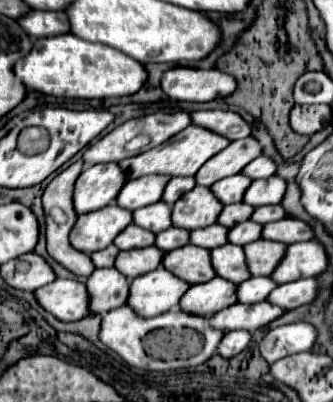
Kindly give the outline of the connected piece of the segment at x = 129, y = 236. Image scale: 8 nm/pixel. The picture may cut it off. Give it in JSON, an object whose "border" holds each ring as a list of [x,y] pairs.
{"border":[[[131,224],[121,234],[117,234],[117,238],[113,240],[113,244],[119,250],[133,250],[133,248],[151,246],[153,240],[155,240],[155,234],[153,232],[145,232],[143,228],[137,228],[135,224]]]}

